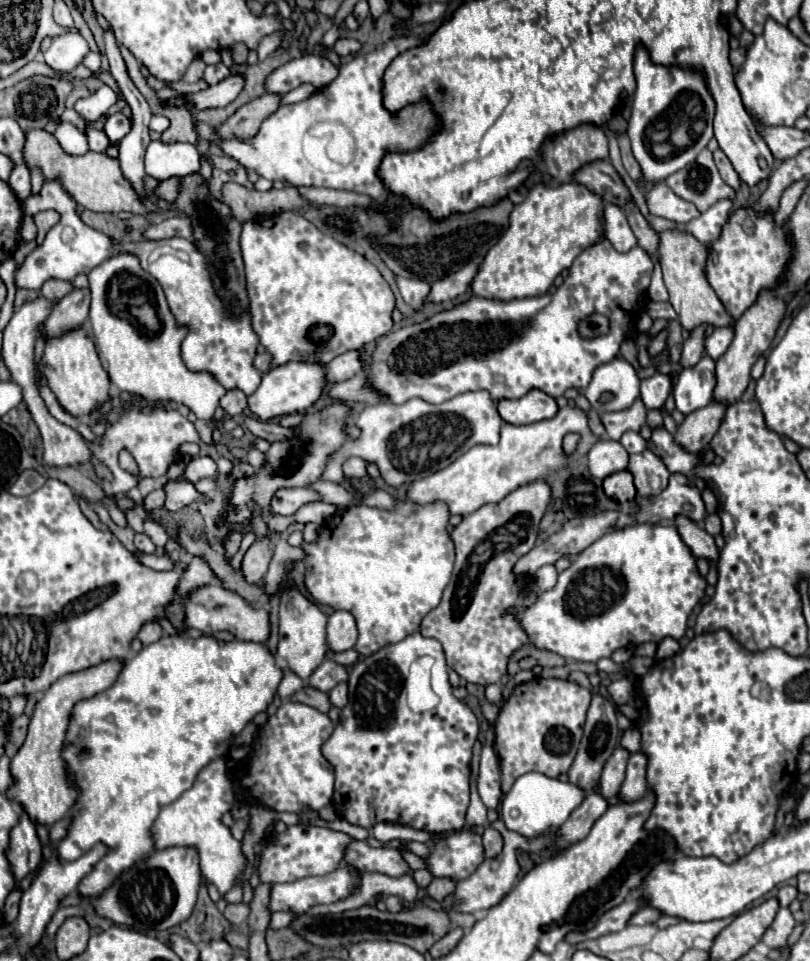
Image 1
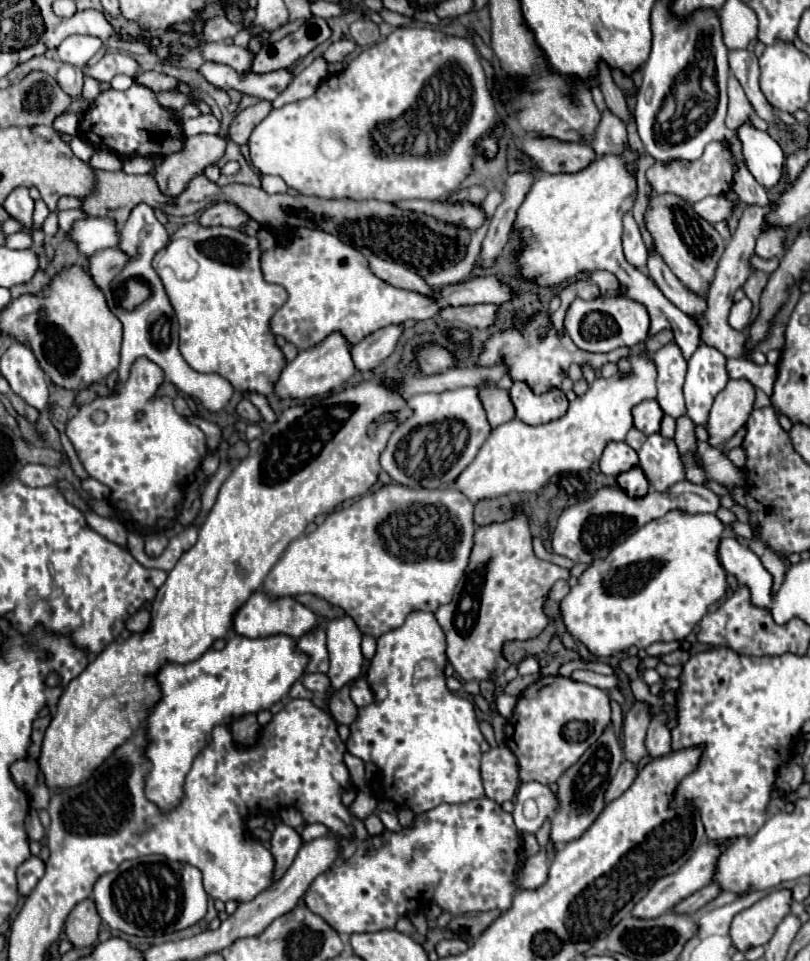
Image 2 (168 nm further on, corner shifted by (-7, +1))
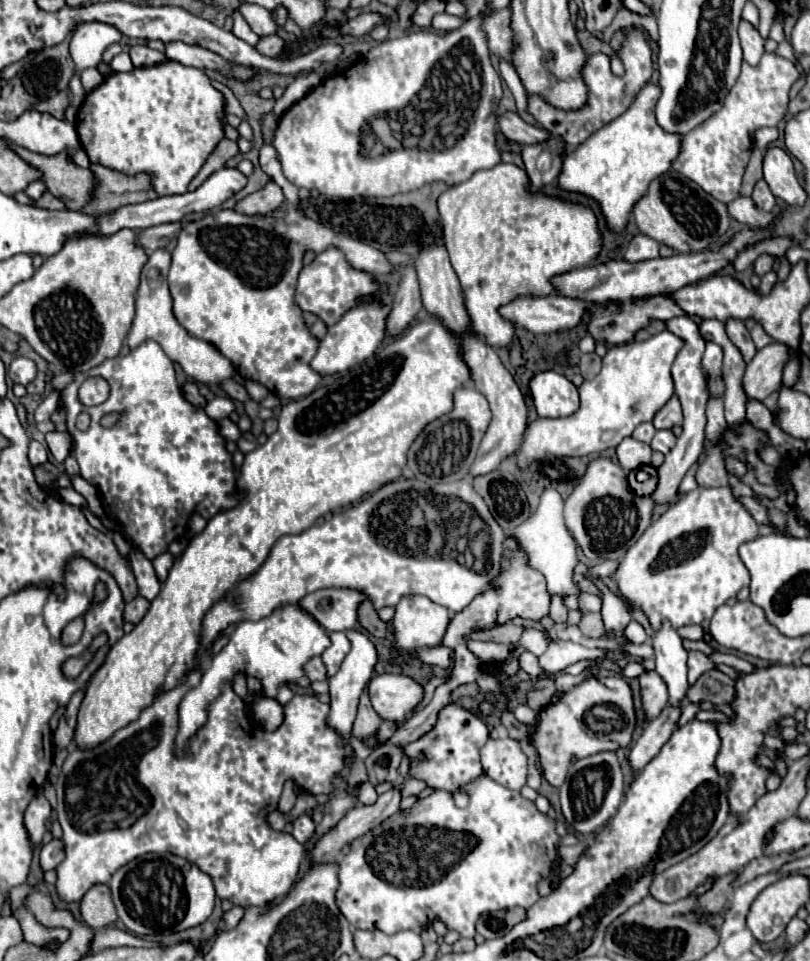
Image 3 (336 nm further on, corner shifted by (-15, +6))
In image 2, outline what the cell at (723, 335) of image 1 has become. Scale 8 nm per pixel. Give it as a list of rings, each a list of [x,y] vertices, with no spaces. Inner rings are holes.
[[[747,297],[741,299],[739,303],[735,303],[731,307],[731,313],[729,313],[729,325],[733,329],[737,329],[737,331],[745,331],[747,319],[751,317],[751,309],[753,309],[753,305],[751,305],[751,301]]]

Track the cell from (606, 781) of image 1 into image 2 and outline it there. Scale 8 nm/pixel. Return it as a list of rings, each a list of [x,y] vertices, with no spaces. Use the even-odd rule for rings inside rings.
[[[635,703],[623,721],[623,755],[625,761],[639,765],[647,757],[645,735],[649,727],[647,703]]]

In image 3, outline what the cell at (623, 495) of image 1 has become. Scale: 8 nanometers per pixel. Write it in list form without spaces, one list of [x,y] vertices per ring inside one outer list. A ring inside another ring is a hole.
[[[631,472],[631,474],[629,474],[629,486],[631,486],[633,492],[639,494],[639,496],[651,496],[653,490],[657,488],[657,478],[649,478],[649,480],[645,480],[645,482],[637,482],[635,472]]]

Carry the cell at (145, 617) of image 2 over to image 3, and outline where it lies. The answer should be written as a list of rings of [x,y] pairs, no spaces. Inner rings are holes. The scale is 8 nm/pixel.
[[[135,596],[131,602],[125,604],[123,620],[137,624],[147,614],[147,610],[149,610],[149,600],[145,600],[143,596]]]

